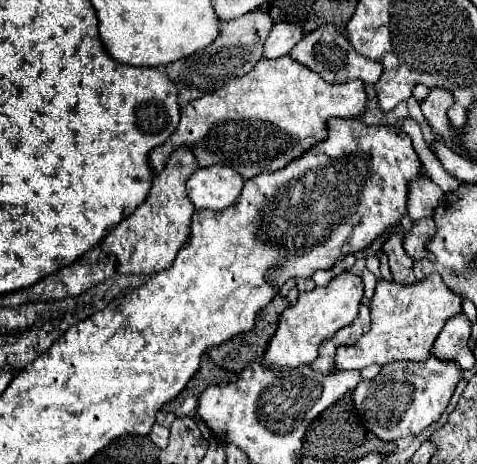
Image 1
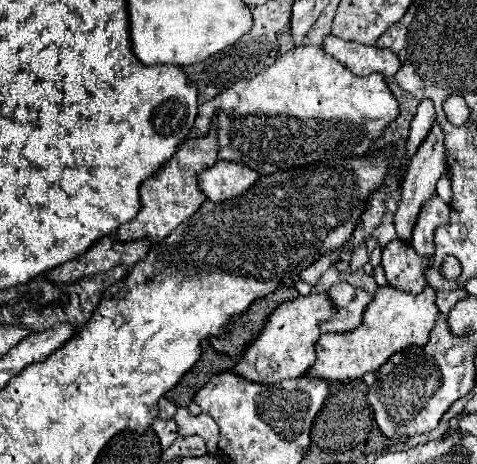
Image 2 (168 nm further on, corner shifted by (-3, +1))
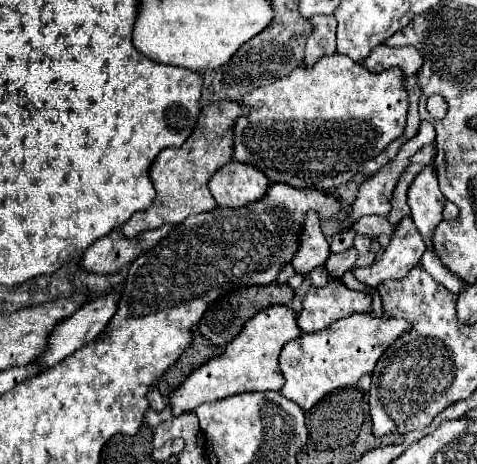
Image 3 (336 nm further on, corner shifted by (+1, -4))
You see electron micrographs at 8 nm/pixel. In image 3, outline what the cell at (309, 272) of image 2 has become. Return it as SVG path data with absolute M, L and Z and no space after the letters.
M308 213L300 241L302 241L300 251L292 261L296 273L306 275L318 267L324 267L324 263L330 255L330 245L326 241L326 237L320 229L320 223L318 223L318 217L314 213Z

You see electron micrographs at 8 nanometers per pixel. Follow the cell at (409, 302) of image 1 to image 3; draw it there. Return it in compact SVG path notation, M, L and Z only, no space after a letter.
M366 311L344 317L318 333L300 335L298 339L286 343L280 353L280 369L286 379L282 395L296 401L304 411L308 411L330 391L356 385L362 375L370 375L386 347L390 347L390 343L394 343L394 339L406 331L410 331L408 321L384 315L376 317Z

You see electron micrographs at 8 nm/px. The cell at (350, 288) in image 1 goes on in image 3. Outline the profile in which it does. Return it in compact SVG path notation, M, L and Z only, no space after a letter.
M274 305L258 315L254 315L246 327L240 331L240 335L226 345L226 351L220 357L210 359L202 367L198 367L172 395L170 405L174 409L174 415L180 415L184 411L192 411L198 405L206 401L218 401L224 397L230 397L234 393L246 393L246 391L280 391L282 389L282 371L278 367L278 357L282 347L298 339L302 335L302 329L298 327L298 313L290 309L288 305Z

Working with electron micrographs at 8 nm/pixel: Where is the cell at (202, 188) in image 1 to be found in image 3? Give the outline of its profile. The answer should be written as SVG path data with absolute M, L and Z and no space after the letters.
M226 163L212 175L208 187L220 207L242 207L260 199L268 189L266 175L244 163Z

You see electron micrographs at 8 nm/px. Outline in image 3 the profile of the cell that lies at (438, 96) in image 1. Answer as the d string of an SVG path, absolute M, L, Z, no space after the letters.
M402 217L394 229L394 235L382 255L382 259L370 267L352 267L356 279L362 279L362 283L376 287L378 283L386 279L400 279L404 277L422 257L426 251L424 241L414 227L410 217Z

